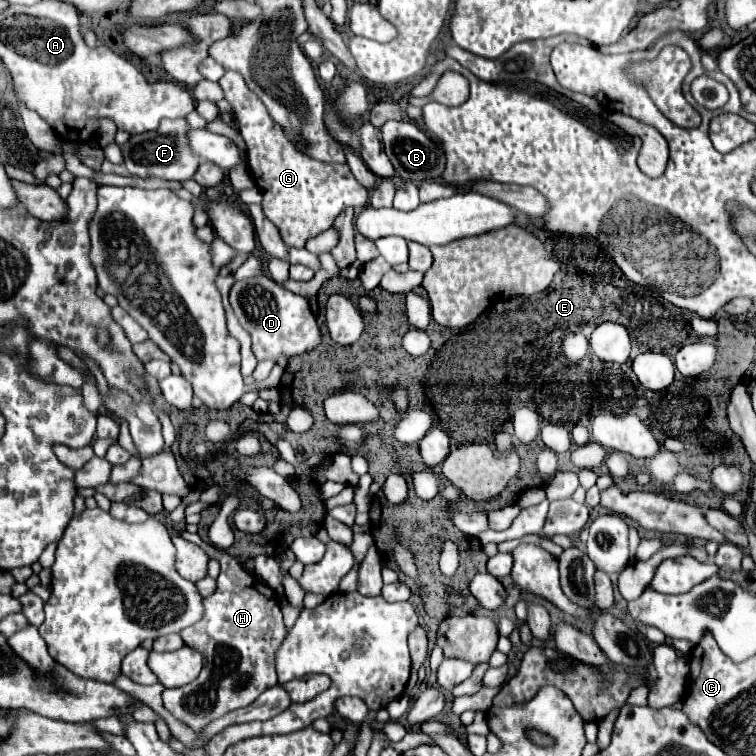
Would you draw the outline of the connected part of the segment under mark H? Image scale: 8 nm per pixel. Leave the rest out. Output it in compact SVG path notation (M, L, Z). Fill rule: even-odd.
M184 530L180 536L198 544L210 558L220 562L218 590L204 598L202 620L180 632L184 644L202 652L204 668L194 682L162 692L164 708L198 732L214 718L252 704L264 690L278 684L274 652L286 636L286 626L282 622L280 600L268 584L262 584L262 580L248 572L242 562L204 542L198 534Z

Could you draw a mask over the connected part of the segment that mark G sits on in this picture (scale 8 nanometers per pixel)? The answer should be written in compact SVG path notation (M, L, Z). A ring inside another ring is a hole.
M226 72L220 78L220 86L224 90L224 98L232 106L232 116L238 120L238 130L246 142L246 162L252 170L254 184L264 196L262 210L266 218L278 226L288 246L304 248L310 238L328 230L346 206L359 209L368 203L368 191L356 182L348 164L324 164L302 154L268 118L266 106L246 86L238 72Z

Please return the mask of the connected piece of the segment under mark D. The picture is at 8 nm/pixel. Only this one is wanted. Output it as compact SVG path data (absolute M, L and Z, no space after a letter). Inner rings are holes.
M264 274L236 280L230 290L230 304L240 326L252 336L252 352L258 360L276 360L280 354L286 354L288 358L304 354L320 342L320 330L312 316L310 302Z

